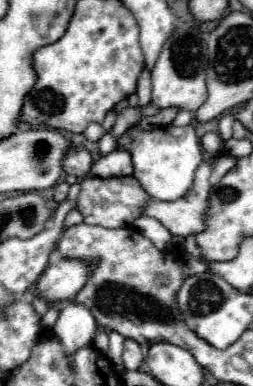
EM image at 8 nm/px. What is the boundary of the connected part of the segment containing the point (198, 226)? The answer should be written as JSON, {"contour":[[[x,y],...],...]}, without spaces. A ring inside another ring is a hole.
{"contour":[[[214,158],[204,160],[194,178],[194,186],[188,198],[178,198],[174,202],[150,200],[144,214],[160,220],[172,236],[196,236],[206,230],[206,212],[210,208],[210,182],[208,176],[214,168]]]}

